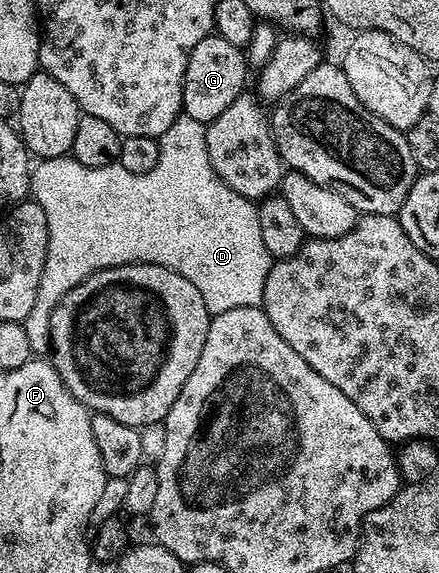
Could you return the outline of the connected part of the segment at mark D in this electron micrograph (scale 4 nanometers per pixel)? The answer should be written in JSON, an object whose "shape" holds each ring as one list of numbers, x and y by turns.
{"shape":[[182,114,173,122,173,127,169,128,162,135,158,143,159,159,157,160,157,164,153,164,153,168,144,174,125,172,125,168,121,168,117,164,109,166,86,166,76,160,74,156,44,158,34,163,31,172,29,194,37,204,41,204,41,208,45,212,49,240,47,241,47,255,45,256,45,272,41,272,41,284,37,284,37,300,33,300,33,308,30,310,29,316,25,316,25,320,23,321,25,337,29,339,29,348,32,355,43,356,50,351,51,317,57,308,57,304,70,290,77,288,77,284,85,281,90,274,95,274,97,271,104,270,105,268,124,266,130,262,148,262,149,264,157,264,158,266,167,266,173,272,177,272,177,276,185,276,185,280,189,280,189,284,193,284,193,288,197,288,197,292,201,292,201,300,205,300,207,313,212,316,221,312,229,312,229,308,262,307,265,280,271,271,273,259,269,248,265,248,265,243,263,243,261,237,261,220,259,219,258,205,252,199,233,192,233,188,229,188,229,184,225,184,225,180,221,180,221,176,213,168,213,164,209,160,207,129,204,123]]}

